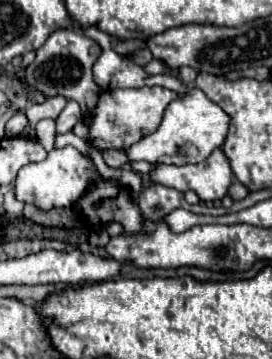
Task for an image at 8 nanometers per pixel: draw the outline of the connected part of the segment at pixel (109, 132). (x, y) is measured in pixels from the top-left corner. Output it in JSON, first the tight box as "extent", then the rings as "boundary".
{"extent":[88,86,178,150],"boundary":[[[144,86],[144,88],[116,88],[100,94],[96,108],[88,114],[88,142],[98,150],[128,150],[148,132],[154,132],[160,126],[164,108],[178,98],[176,92],[162,86]]]}

